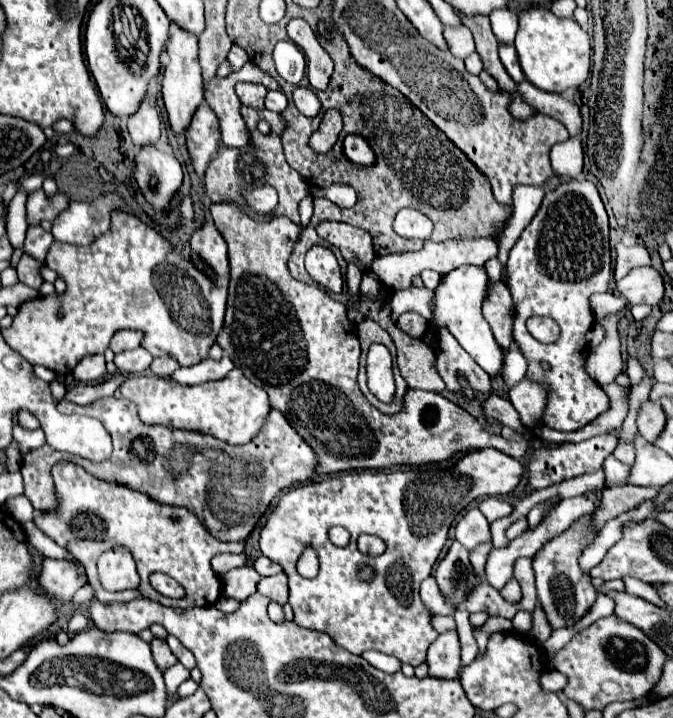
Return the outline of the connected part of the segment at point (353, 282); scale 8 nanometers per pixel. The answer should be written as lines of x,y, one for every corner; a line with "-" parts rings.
350,263
347,266
346,273
345,273
345,283
347,291
350,291
352,295
354,293
358,293
358,283
360,283
360,275
362,275
362,271
354,265
354,263

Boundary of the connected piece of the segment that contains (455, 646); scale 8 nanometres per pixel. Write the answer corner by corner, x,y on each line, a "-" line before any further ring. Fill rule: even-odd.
442,633
428,649
428,675
436,679
458,679
462,661
460,661
460,643
458,633

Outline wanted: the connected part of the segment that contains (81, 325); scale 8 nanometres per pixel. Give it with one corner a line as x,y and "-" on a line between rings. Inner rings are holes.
124,211
112,213
110,229
92,241
92,245
78,246
54,241
46,255
46,267
64,279
64,295
38,297
18,307
12,327
2,329
4,341
18,351
32,365
44,365
58,375
68,375
84,355
104,353
112,335
120,329
142,331
142,347
150,351
152,357
174,357
182,367
200,363
224,323
226,309
226,289
218,289
202,271
172,253
172,245
158,235
152,227
144,225
138,217
-
62,309
64,317
58,319
56,313

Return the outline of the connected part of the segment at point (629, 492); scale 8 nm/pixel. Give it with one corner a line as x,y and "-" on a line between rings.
635,485
614,486
604,488
602,491
602,505
596,509
594,513
594,529
600,531
606,521
632,511
634,507
638,507
640,503
644,503
646,499
652,499
657,494
657,490
650,487
640,487

